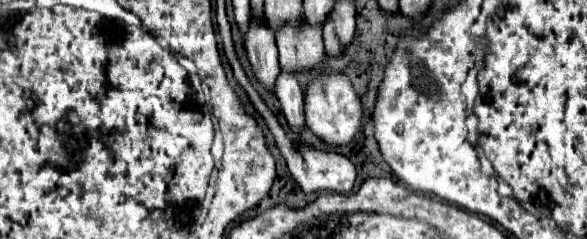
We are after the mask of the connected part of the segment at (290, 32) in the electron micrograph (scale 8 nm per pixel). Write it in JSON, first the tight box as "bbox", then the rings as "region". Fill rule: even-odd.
{"bbox":[276,18,324,72],"region":[[[306,18],[300,26],[280,26],[276,30],[276,46],[280,50],[280,66],[288,72],[316,66],[324,56],[322,26],[310,24]]]}

